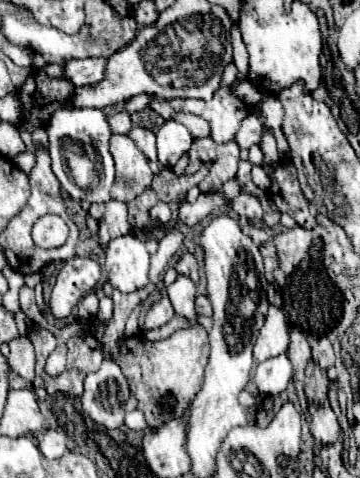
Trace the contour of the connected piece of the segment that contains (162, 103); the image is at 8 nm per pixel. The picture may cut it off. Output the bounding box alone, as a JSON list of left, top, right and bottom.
[151,97,175,117]

